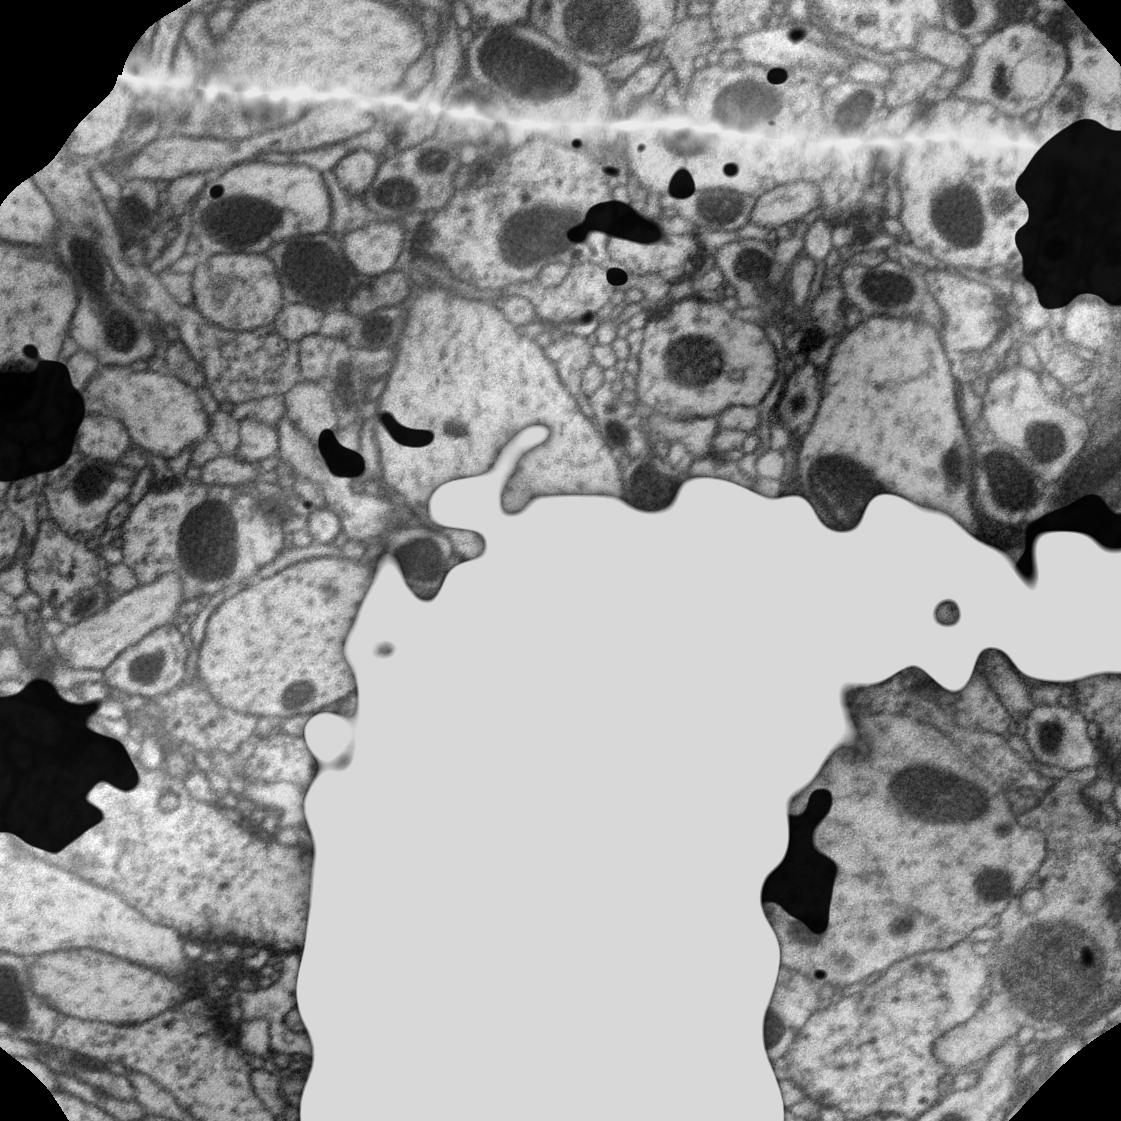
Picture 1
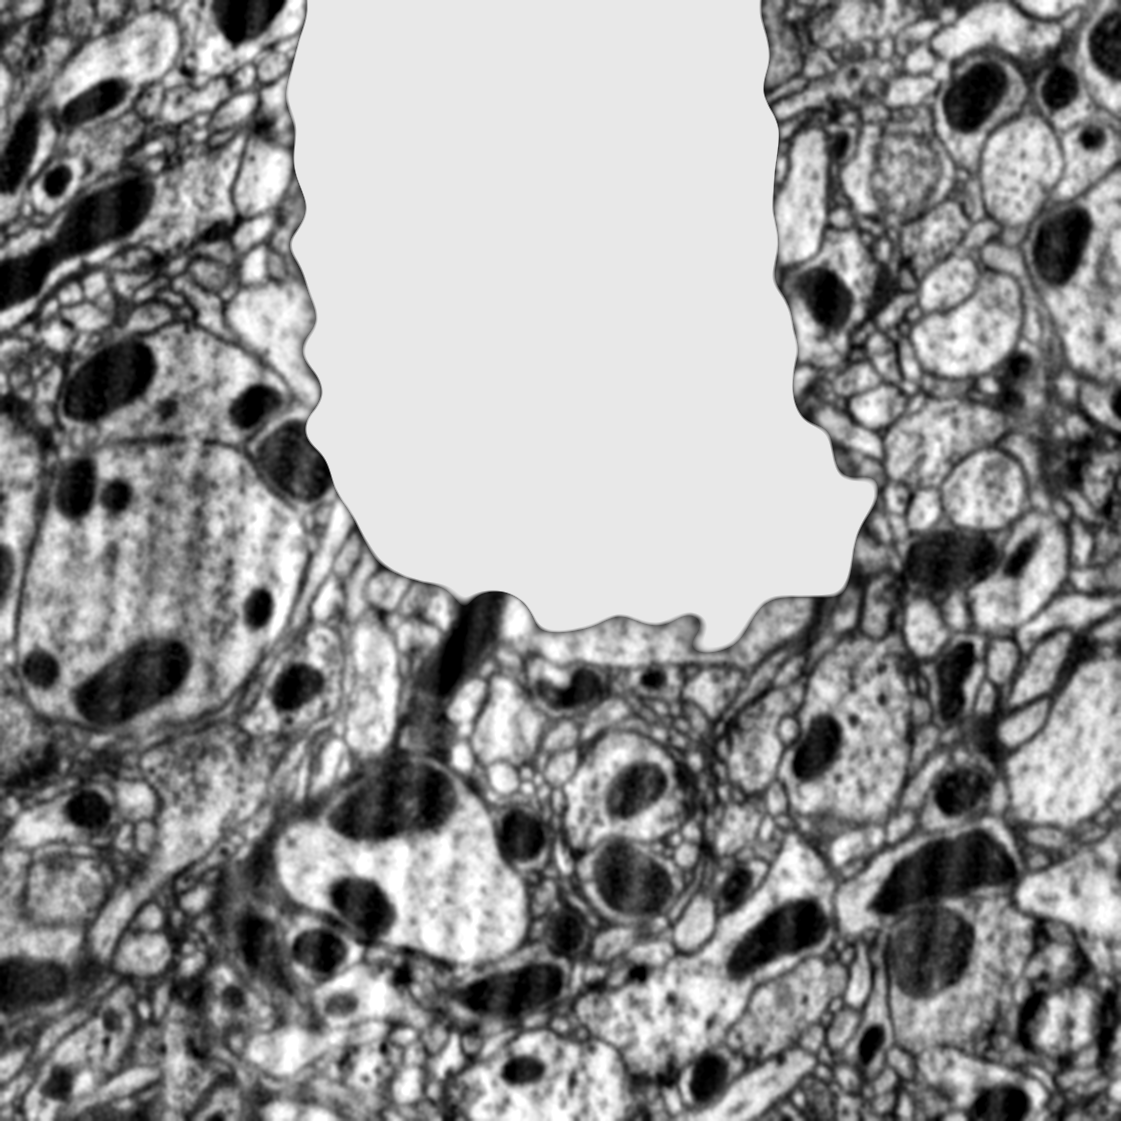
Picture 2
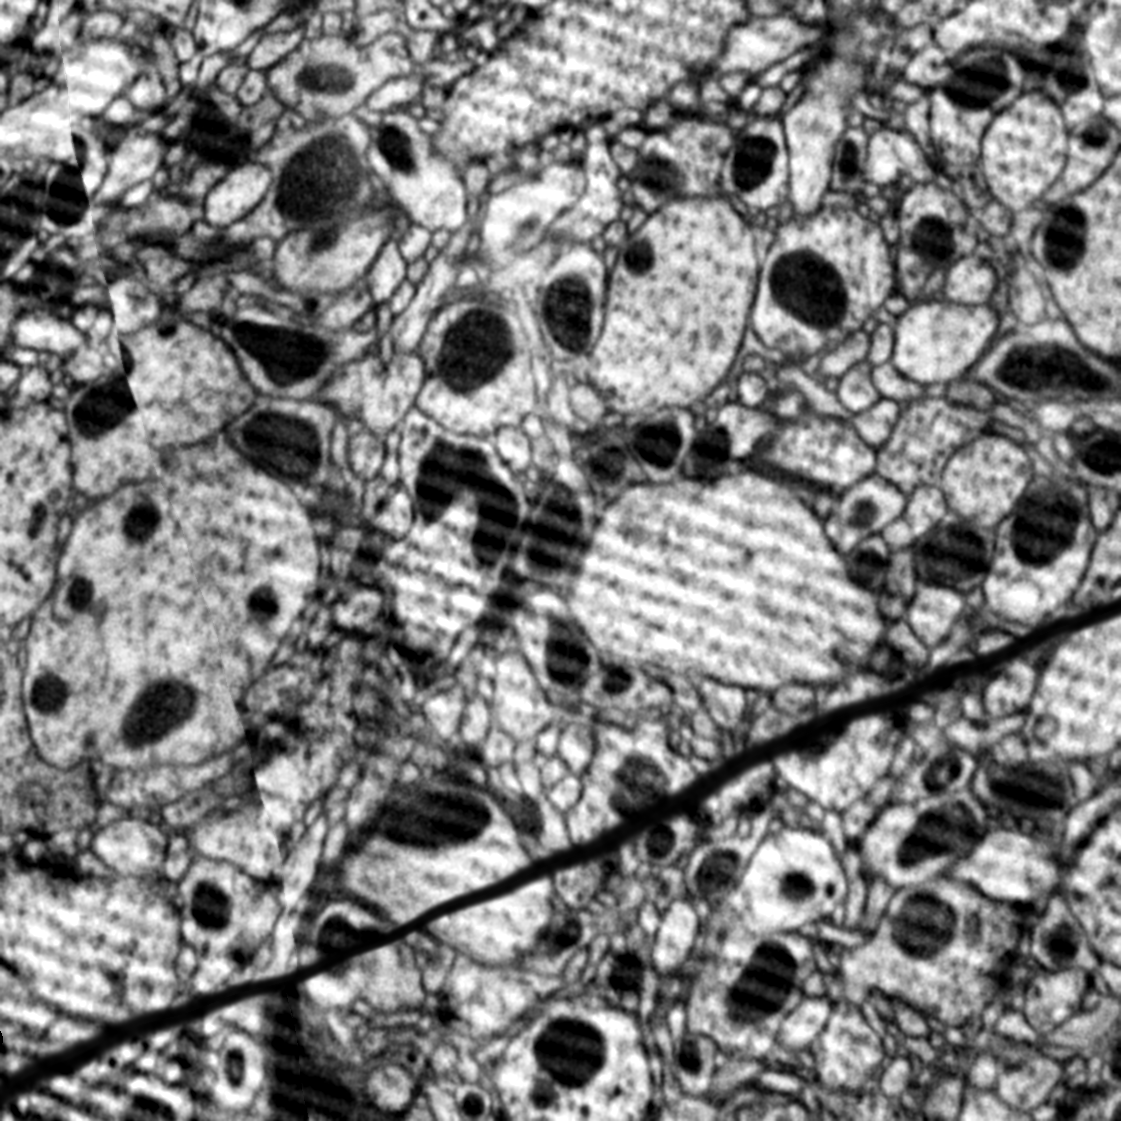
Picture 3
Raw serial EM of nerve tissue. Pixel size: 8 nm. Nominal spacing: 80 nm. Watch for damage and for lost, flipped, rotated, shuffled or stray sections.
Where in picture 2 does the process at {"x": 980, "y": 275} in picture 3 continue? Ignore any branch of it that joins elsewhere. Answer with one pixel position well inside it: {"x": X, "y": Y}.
{"x": 955, "y": 279}

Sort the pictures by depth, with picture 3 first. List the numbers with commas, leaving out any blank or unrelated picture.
3, 1, 2

